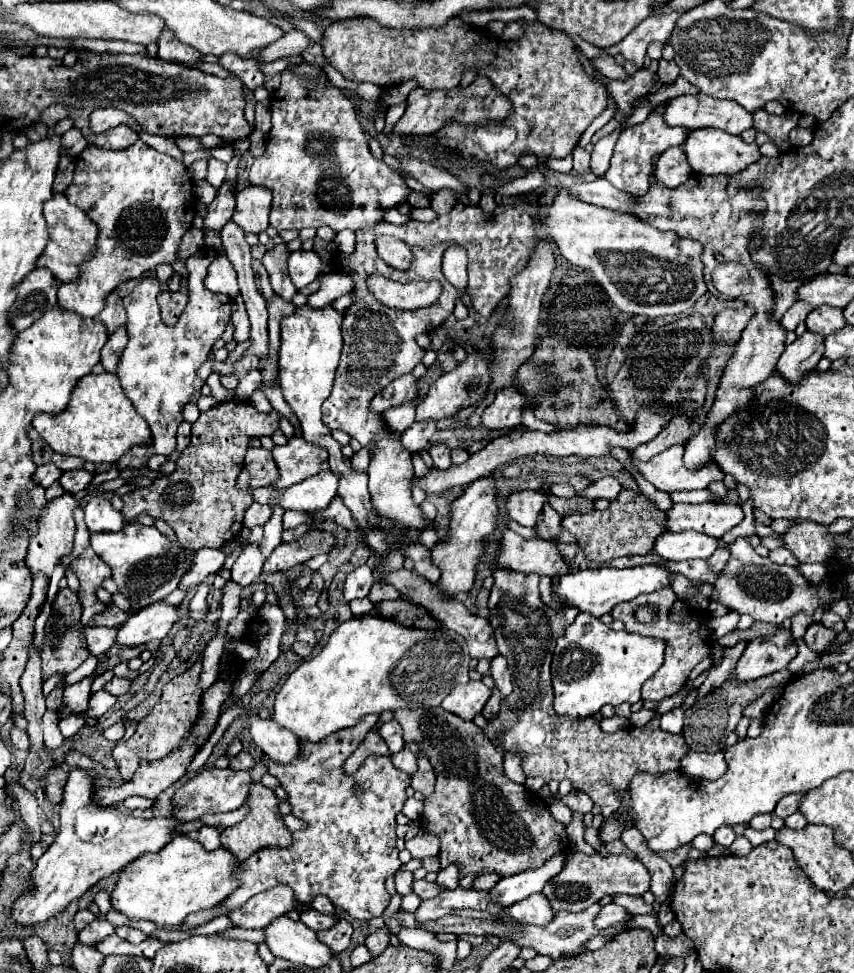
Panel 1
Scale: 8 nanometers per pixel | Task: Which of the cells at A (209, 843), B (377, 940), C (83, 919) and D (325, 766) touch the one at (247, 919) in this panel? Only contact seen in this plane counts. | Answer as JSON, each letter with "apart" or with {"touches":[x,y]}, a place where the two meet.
{"A":"apart","B":"apart","C":"apart","D":{"touches":[266,890]}}

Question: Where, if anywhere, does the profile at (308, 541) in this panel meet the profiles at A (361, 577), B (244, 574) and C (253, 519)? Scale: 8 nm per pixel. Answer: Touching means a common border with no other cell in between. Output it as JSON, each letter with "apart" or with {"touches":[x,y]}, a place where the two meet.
{"A":"apart","B":{"touches":[262,566]},"C":"apart"}

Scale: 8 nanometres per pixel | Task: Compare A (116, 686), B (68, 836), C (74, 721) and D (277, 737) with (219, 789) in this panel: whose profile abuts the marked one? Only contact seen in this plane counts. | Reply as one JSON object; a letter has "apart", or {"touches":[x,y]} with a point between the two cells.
{"A":"apart","B":{"touches":[178,818]},"C":"apart","D":"apart"}

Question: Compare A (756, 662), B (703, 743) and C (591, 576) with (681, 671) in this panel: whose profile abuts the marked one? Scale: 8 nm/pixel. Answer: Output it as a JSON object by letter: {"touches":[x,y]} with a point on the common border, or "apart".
{"A":"apart","B":"apart","C":{"touches":[638,595]}}

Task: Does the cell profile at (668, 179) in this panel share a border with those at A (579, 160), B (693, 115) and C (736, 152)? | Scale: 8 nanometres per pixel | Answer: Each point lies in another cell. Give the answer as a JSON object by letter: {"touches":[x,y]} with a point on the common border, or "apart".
{"A":"apart","B":"apart","C":{"touches":[687,159]}}

